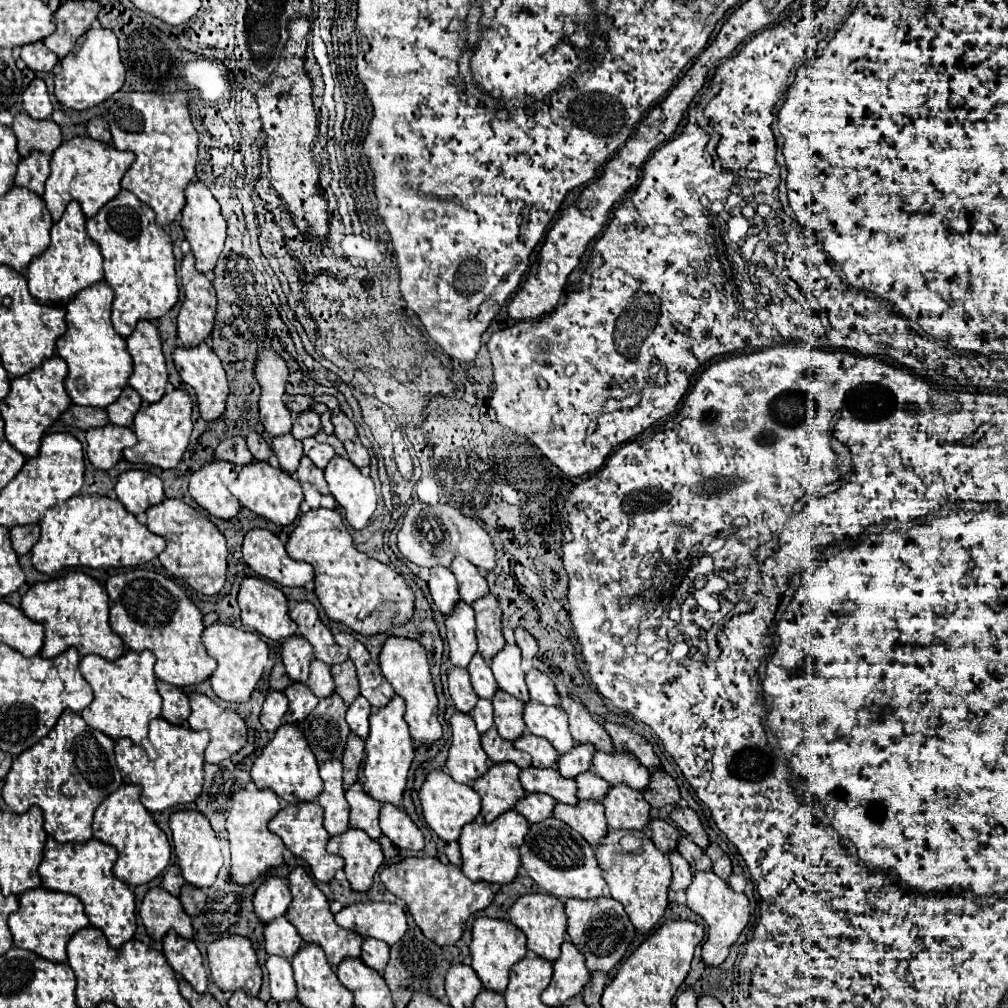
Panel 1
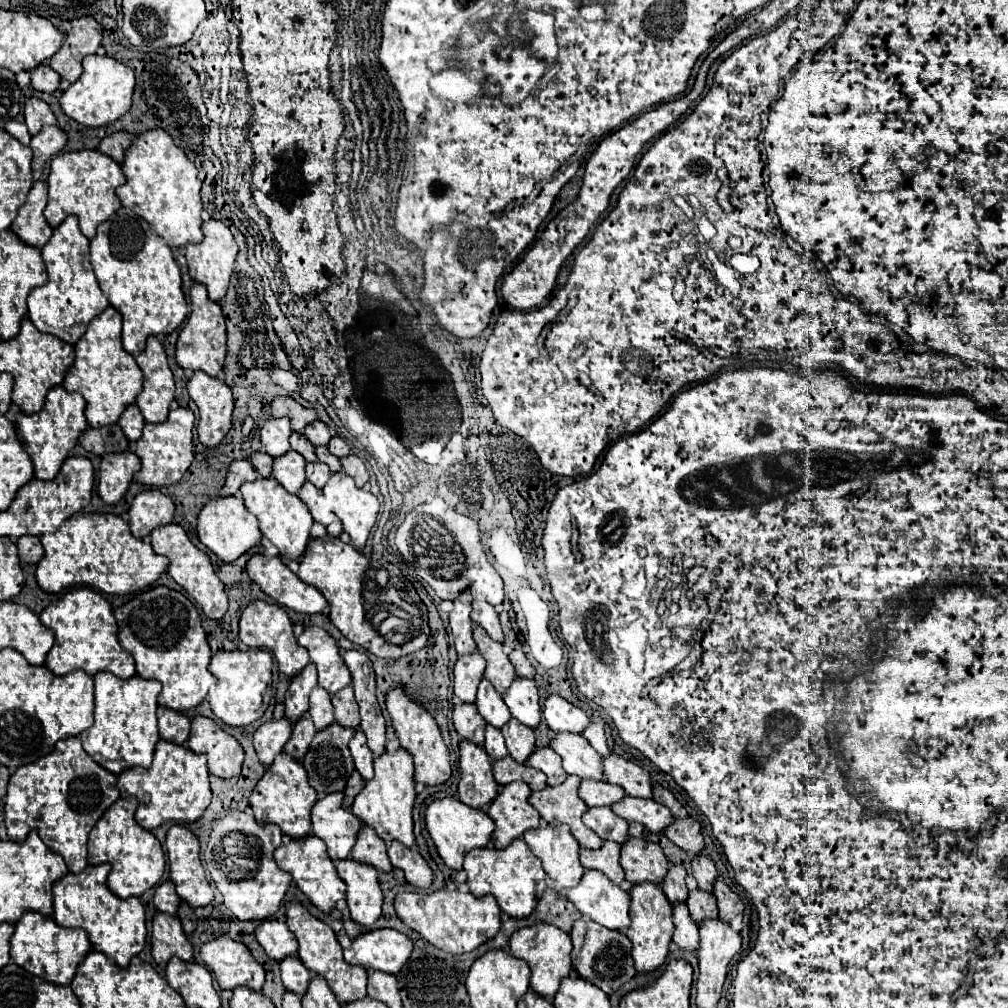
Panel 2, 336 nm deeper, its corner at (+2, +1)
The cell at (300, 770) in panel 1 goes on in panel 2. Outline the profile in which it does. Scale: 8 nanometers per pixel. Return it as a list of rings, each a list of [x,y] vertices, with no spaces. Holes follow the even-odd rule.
[[[282,752],[274,760],[274,764],[266,770],[266,774],[258,780],[250,796],[250,808],[258,824],[276,824],[280,826],[282,834],[298,840],[306,838],[310,832],[310,810],[316,800],[318,796],[314,794],[314,788],[308,784],[304,766],[300,762],[294,762],[294,758]]]

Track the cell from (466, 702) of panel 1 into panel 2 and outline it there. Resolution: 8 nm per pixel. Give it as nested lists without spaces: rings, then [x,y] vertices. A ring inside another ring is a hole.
[[[456,704],[454,712],[452,712],[452,722],[454,722],[454,730],[462,740],[474,742],[478,746],[484,744],[484,730],[486,730],[486,722],[482,720],[482,716],[478,714],[476,706],[466,706],[466,704]]]

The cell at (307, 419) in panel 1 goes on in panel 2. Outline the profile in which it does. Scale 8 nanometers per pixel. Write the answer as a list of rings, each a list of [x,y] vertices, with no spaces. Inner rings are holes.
[[[292,432],[290,436],[290,446],[294,452],[302,454],[306,462],[316,462],[316,454],[314,454],[314,446],[310,446],[310,442],[306,442],[306,436],[300,432]]]

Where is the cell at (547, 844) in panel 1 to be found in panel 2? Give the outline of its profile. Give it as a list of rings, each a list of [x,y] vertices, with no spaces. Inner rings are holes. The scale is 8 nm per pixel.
[[[586,870],[582,882],[570,888],[566,898],[582,912],[582,916],[600,926],[620,932],[630,926],[630,894],[598,870]]]

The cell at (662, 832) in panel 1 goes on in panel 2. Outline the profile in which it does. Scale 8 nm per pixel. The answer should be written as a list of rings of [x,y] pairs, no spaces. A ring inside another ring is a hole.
[[[670,864],[670,874],[666,876],[666,882],[662,884],[662,892],[666,894],[670,904],[680,904],[688,900],[688,886],[684,878],[686,878],[686,870],[678,864]]]

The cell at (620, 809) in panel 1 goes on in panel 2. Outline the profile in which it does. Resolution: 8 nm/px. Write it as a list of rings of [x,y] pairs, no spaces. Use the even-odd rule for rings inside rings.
[[[628,838],[626,846],[622,846],[620,862],[626,872],[626,882],[632,886],[640,882],[652,882],[662,886],[668,874],[668,860],[662,848],[642,838]]]

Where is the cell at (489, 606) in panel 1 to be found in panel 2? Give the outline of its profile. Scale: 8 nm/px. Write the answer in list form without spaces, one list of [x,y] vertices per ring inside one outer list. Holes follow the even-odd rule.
[[[480,626],[474,628],[474,640],[476,640],[476,644],[478,644],[478,652],[480,652],[480,654],[486,658],[486,662],[488,662],[484,676],[492,682],[492,686],[494,686],[494,690],[496,690],[498,694],[504,694],[504,692],[510,688],[510,684],[514,682],[516,672],[514,672],[514,666],[510,664],[508,656],[502,652],[502,644],[494,642],[494,640],[486,634],[486,630],[482,630]]]

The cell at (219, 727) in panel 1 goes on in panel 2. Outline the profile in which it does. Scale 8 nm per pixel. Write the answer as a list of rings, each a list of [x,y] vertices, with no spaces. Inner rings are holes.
[[[196,716],[192,720],[188,748],[196,754],[206,754],[208,770],[218,778],[234,778],[242,770],[242,746],[210,718]]]

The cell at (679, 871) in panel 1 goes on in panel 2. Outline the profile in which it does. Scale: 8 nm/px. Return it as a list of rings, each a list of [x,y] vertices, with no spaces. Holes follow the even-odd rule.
[[[686,904],[682,906],[674,906],[674,944],[684,950],[684,952],[698,952],[698,944],[700,944],[700,936],[698,936],[698,926],[694,926],[690,912],[686,910]]]

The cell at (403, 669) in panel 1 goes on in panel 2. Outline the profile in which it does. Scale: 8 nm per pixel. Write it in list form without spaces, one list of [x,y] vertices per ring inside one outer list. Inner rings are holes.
[[[392,688],[386,696],[386,708],[388,708],[388,714],[392,718],[392,726],[394,726],[394,732],[398,736],[398,742],[404,750],[410,752],[412,760],[414,760],[414,780],[424,784],[424,786],[438,786],[438,784],[444,784],[450,774],[452,774],[452,768],[450,768],[450,752],[448,748],[444,746],[444,740],[440,736],[440,730],[438,730],[438,724],[436,720],[418,704],[414,704],[406,692],[402,688]]]

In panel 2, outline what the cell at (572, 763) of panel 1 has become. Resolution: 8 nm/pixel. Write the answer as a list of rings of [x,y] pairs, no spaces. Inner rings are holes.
[[[582,780],[580,790],[578,790],[580,798],[588,804],[588,808],[600,808],[600,806],[612,806],[616,802],[620,802],[626,792],[620,786],[610,786],[608,782],[590,782],[590,780]]]

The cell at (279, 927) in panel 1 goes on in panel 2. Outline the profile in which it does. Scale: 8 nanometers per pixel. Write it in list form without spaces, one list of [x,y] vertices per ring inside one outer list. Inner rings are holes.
[[[294,956],[286,958],[280,964],[280,972],[282,972],[282,982],[284,982],[286,990],[290,990],[290,992],[294,992],[298,996],[306,994],[308,984],[312,980],[312,974],[298,958],[294,958]]]

